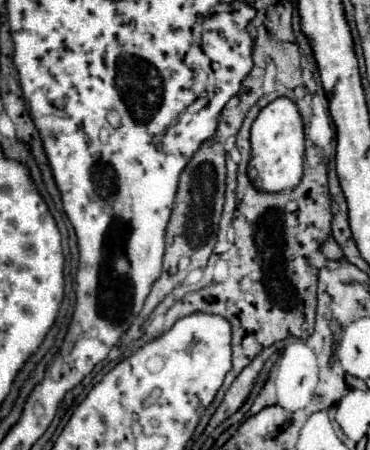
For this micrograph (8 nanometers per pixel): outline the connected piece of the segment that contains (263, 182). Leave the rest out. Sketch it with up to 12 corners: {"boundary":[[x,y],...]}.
{"boundary":[[278,97],[252,123],[256,189],[300,183],[304,125],[294,101]]}

